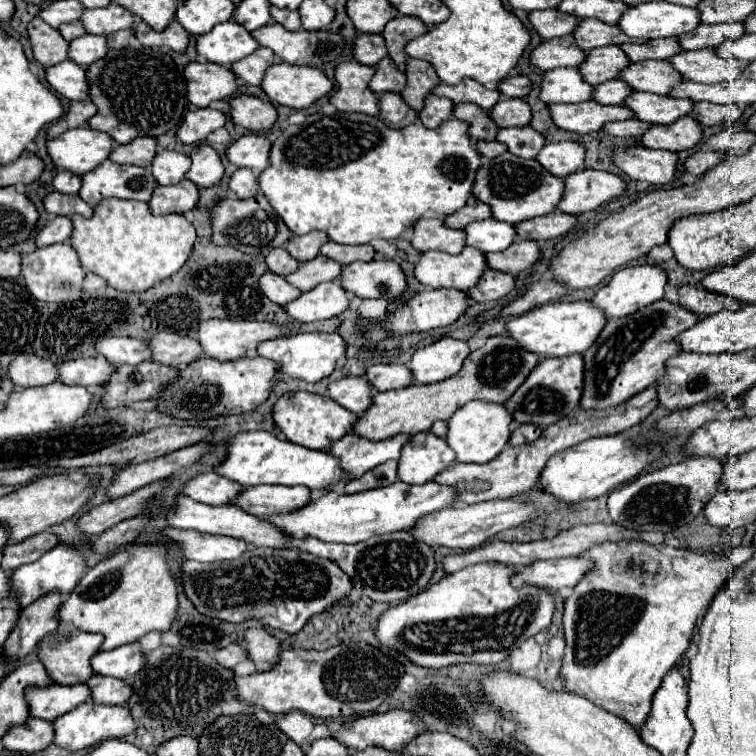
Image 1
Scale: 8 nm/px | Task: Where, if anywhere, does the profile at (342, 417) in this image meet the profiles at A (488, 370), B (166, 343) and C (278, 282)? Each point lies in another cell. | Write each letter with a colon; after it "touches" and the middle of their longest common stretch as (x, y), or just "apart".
A: touches (354, 424)
B: apart
C: apart

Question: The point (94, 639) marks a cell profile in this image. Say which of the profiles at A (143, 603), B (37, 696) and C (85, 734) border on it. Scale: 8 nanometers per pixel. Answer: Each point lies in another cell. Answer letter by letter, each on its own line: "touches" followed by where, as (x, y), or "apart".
A: touches (90, 632)
B: touches (68, 684)
C: apart

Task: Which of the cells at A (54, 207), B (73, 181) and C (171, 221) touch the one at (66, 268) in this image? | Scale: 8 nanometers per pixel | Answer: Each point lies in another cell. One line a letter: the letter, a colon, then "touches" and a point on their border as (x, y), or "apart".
A: apart
B: apart
C: touches (77, 256)

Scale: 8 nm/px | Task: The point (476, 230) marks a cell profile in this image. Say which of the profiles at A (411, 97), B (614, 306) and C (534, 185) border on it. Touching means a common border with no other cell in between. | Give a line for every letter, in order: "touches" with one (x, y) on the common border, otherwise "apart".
A: apart
B: apart
C: touches (503, 220)

